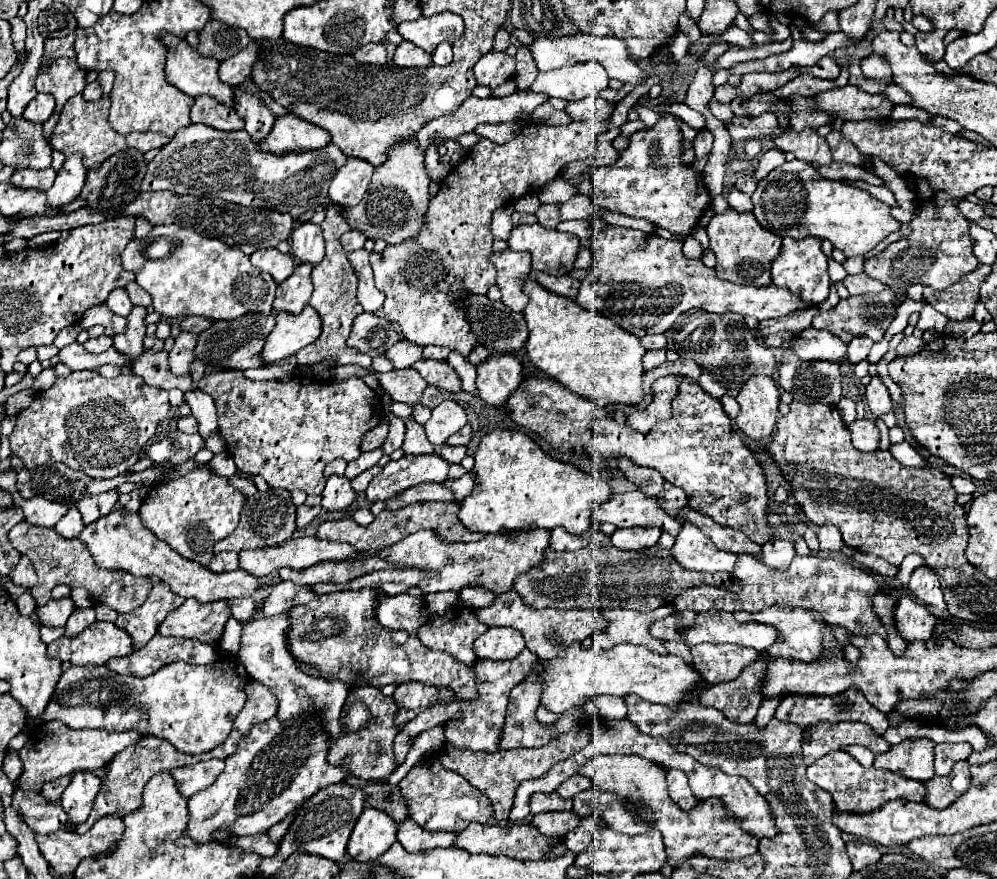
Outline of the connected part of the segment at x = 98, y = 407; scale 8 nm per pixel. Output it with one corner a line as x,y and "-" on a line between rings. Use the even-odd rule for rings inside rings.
73,371
69,377
57,379
51,389
35,393
33,403
17,413
17,423
9,435
9,443
13,455
17,455
29,471
53,463
65,463
71,469
83,471
91,479
109,479
127,473
127,469
139,461
143,447
155,435
157,425
167,417
169,409
167,391
145,385
137,375
105,379
95,371

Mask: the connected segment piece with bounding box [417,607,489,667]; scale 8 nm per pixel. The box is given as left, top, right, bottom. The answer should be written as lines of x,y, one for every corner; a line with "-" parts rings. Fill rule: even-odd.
455,607
447,611
443,617
429,619
419,629
419,641
437,651
445,651
453,655
463,665
473,665
477,655
473,651
473,643
481,637
489,627
479,621
477,613
469,607

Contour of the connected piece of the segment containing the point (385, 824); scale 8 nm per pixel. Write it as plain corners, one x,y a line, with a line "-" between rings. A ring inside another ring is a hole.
365,807
347,843
347,853
355,861
373,861
397,841
395,821
379,811

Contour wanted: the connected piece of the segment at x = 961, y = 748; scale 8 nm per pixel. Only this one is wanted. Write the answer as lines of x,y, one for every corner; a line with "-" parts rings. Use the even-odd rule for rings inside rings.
939,743
935,745
935,773
949,775
955,763
965,761
973,753
969,743

